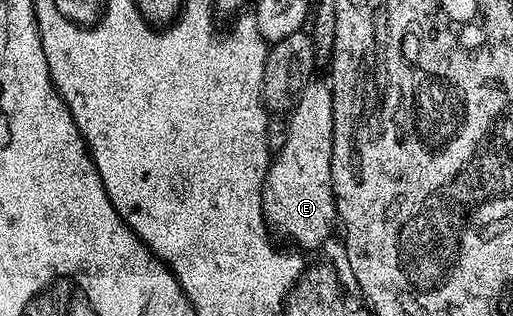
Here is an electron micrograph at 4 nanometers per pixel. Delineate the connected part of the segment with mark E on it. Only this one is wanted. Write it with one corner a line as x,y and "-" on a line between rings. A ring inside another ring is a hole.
327,81
309,82
286,121
286,144
282,152
271,159
264,181
264,217
277,235
280,233
293,242
293,247
301,246
296,247
301,251
319,251
333,237
332,229
338,226
336,197
332,187
334,100
331,85

